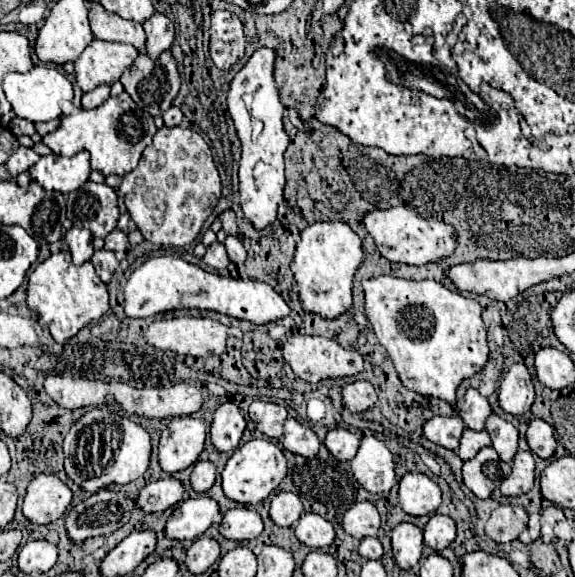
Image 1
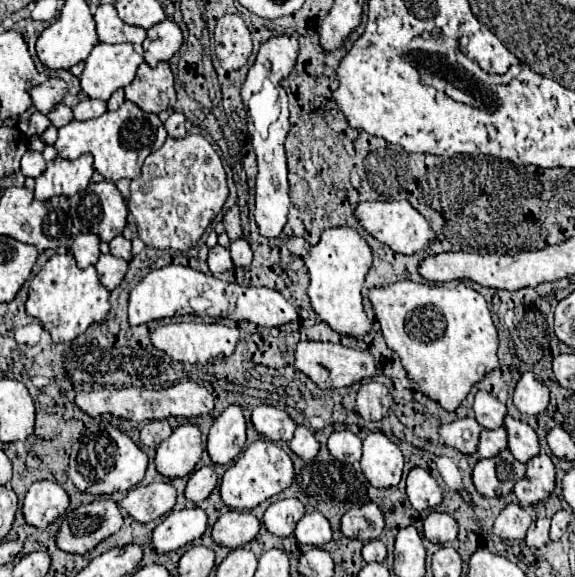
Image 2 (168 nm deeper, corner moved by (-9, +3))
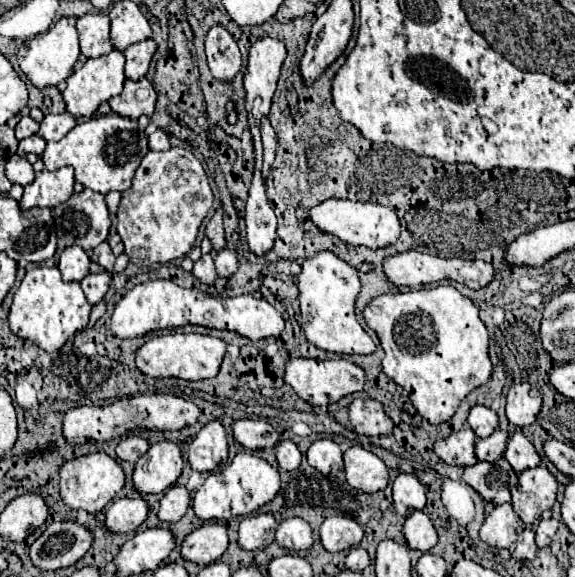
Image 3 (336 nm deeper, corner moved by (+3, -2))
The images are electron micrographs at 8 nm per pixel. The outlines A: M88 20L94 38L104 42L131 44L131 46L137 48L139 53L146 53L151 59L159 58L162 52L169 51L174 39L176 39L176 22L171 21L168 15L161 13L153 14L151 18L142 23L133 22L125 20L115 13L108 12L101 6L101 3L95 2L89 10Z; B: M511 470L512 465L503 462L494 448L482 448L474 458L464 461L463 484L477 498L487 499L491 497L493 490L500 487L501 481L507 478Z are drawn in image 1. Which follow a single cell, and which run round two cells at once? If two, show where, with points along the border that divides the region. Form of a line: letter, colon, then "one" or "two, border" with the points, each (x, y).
A: two, border (142, 23), (145, 36), (145, 52)
B: one

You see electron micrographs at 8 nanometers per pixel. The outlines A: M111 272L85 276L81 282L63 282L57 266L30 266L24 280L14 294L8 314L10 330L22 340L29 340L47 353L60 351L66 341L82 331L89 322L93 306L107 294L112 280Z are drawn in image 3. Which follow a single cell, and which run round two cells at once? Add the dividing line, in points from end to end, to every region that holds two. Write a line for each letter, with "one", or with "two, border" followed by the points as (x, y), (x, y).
A: two, border (79, 282), (84, 298), (92, 306)

